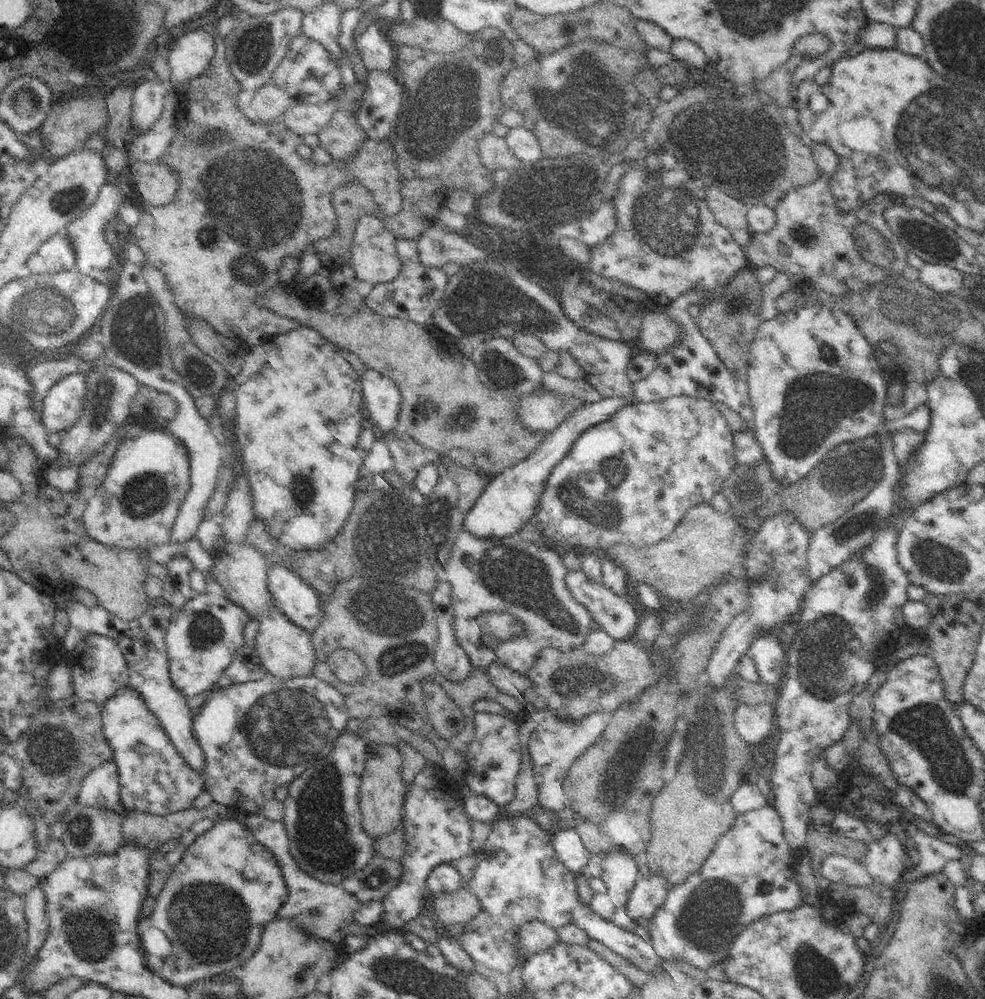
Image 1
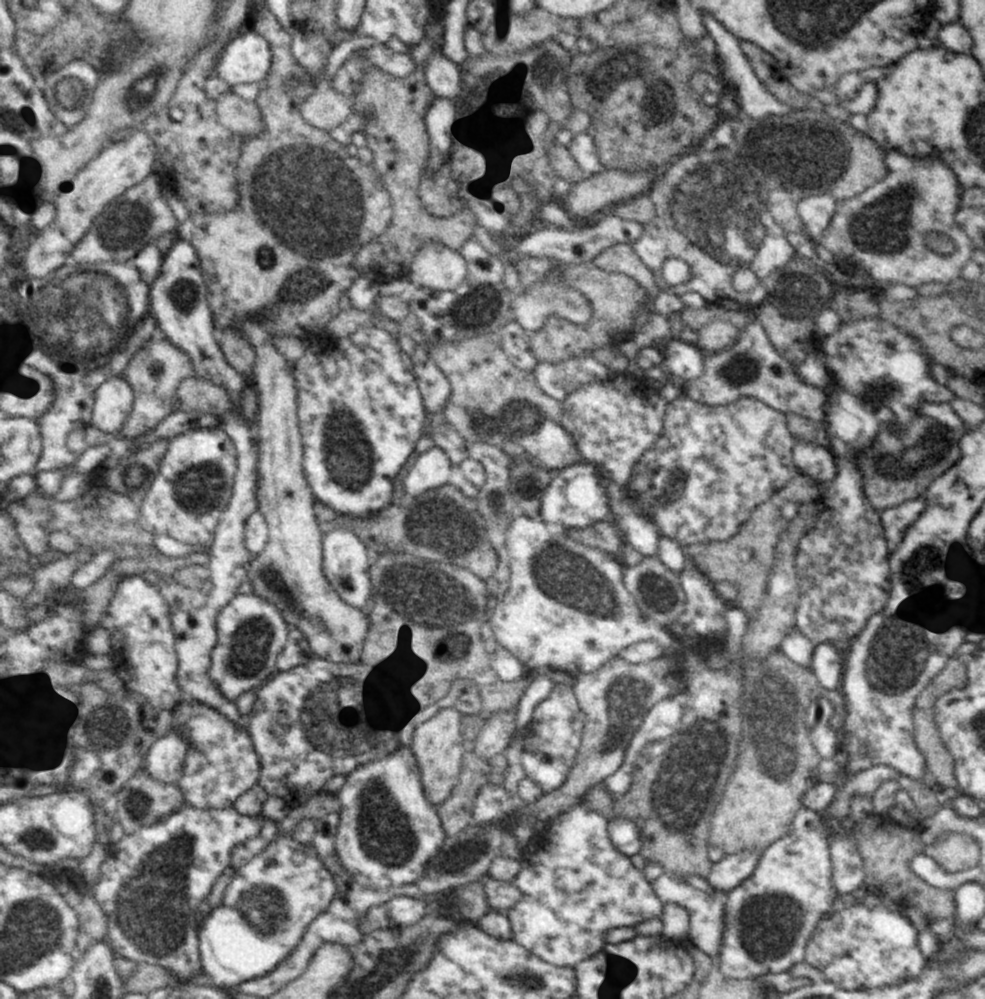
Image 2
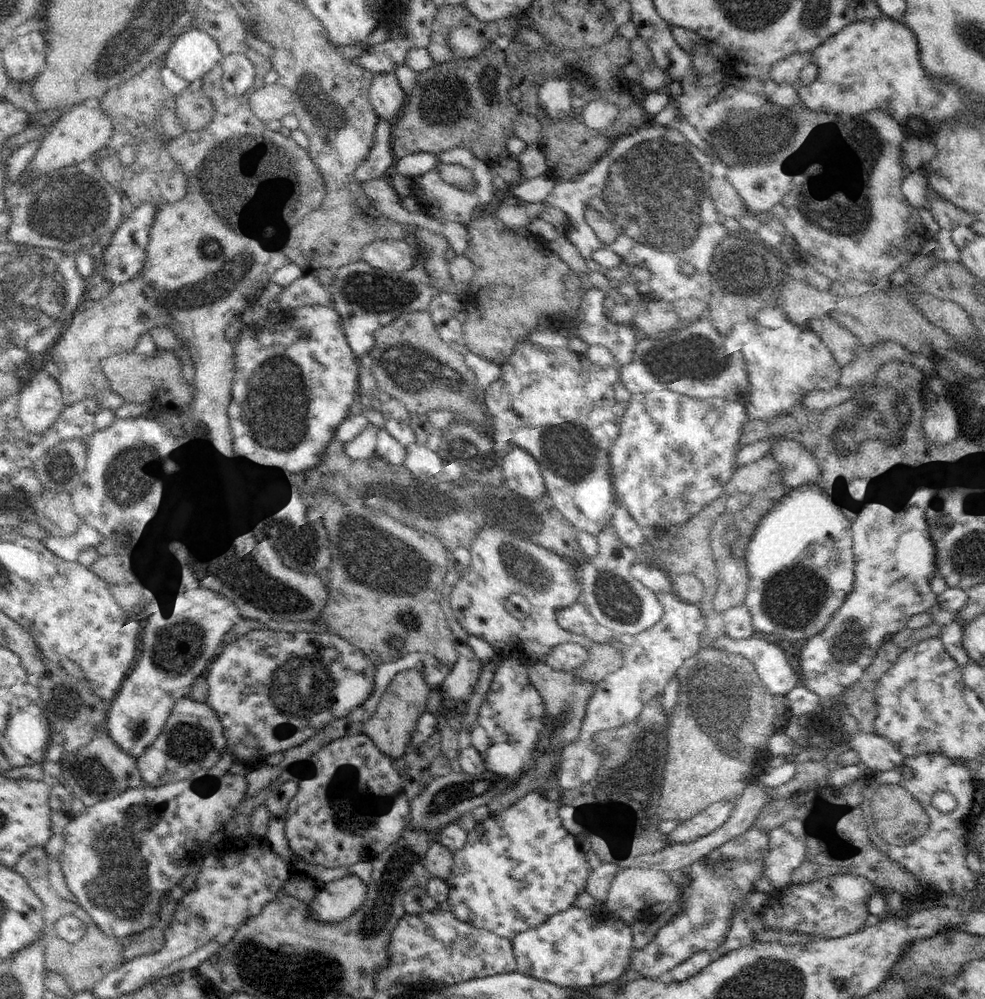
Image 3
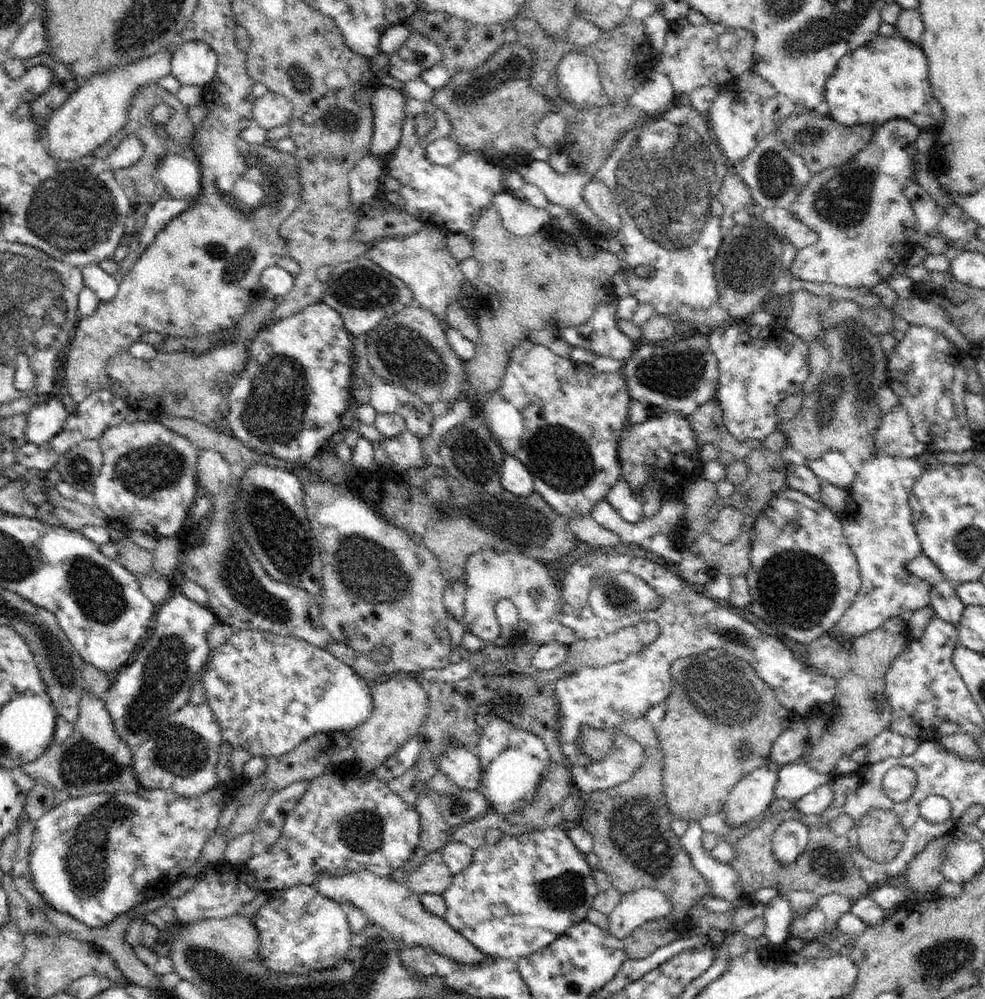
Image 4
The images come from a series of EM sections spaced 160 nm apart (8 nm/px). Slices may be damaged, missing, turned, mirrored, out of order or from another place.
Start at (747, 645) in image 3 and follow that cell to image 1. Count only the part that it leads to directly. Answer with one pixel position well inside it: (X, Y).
(769, 652)

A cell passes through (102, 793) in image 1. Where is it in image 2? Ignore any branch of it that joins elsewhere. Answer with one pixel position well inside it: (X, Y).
(166, 760)

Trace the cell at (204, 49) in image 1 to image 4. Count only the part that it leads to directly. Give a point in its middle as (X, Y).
(195, 65)

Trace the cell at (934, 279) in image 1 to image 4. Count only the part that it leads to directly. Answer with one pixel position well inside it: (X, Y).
(976, 271)

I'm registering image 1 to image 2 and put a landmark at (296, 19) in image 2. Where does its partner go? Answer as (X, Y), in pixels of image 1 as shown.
(239, 14)

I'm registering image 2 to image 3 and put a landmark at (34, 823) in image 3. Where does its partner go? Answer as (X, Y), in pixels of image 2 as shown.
(71, 838)

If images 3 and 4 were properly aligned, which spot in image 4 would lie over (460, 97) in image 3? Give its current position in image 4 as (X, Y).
(469, 96)

